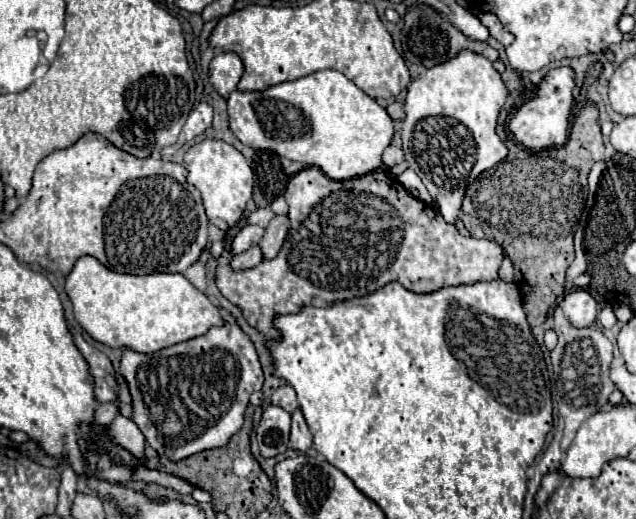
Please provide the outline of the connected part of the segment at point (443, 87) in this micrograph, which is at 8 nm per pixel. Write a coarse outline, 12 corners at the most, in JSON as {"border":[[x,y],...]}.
{"border":[[461,49],[407,91],[405,161],[443,219],[509,153],[507,87]]}

